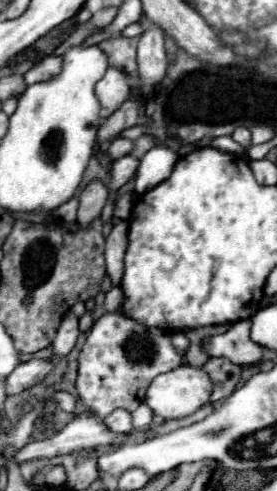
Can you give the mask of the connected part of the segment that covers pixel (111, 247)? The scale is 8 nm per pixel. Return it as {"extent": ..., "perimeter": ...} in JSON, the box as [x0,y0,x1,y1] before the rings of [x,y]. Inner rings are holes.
{"extent":[105,221,129,287],"perimeter":[[[119,221],[117,225],[113,225],[105,241],[105,265],[111,277],[111,283],[115,287],[121,283],[121,277],[123,277],[123,257],[127,251],[127,229],[129,229],[129,223]]]}

